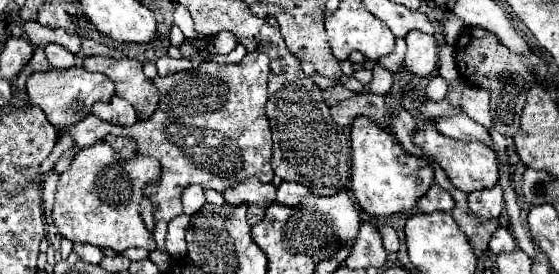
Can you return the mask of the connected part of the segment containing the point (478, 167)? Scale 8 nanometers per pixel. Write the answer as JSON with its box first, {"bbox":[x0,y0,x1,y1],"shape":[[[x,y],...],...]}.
{"bbox":[413,123,499,193],"shape":[[[425,123],[423,127],[419,127],[413,135],[413,143],[419,145],[429,157],[433,157],[447,173],[447,177],[451,179],[451,183],[465,191],[465,193],[471,193],[471,191],[477,191],[477,189],[491,189],[493,185],[499,183],[499,163],[497,163],[497,155],[481,141],[457,141],[457,139],[451,139],[451,137],[445,137],[441,135],[433,123]]]}

